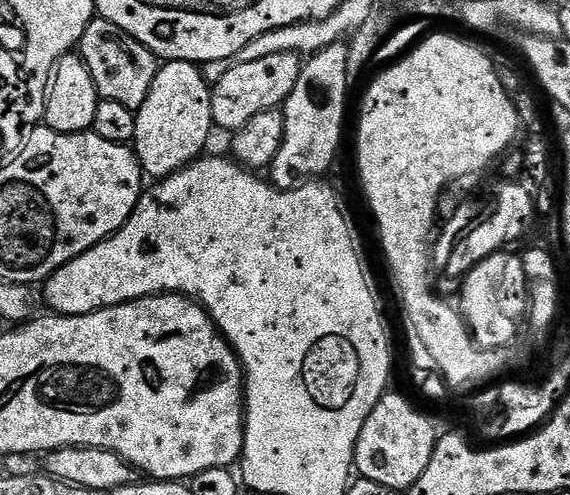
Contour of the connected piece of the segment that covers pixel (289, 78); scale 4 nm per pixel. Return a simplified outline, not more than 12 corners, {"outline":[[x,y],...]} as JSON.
{"outline":[[299,53],[233,64],[212,91],[217,130],[280,109]]}

